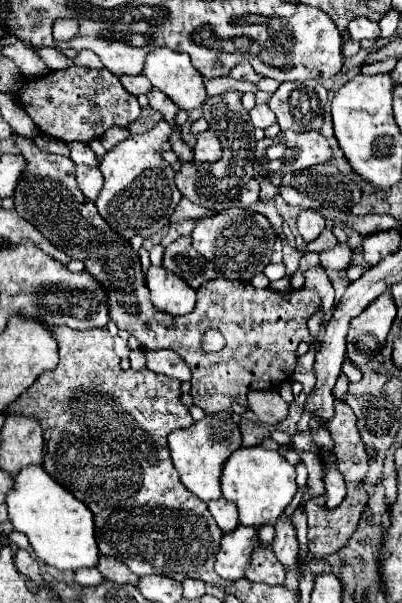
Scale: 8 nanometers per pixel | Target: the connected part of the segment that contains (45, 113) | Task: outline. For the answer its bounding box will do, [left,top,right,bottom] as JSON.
[19,66,141,142]

